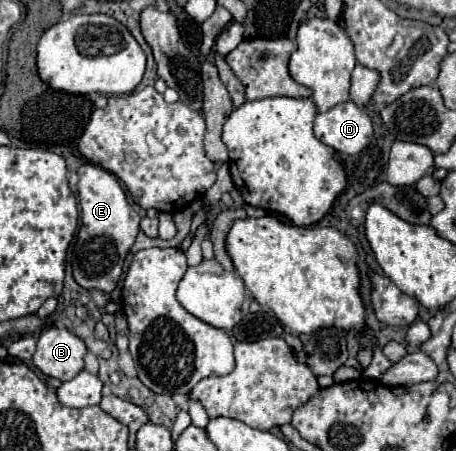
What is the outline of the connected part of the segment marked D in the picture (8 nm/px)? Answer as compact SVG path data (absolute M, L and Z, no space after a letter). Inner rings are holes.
M343 102L337 104L335 108L331 108L329 112L319 112L315 118L315 136L325 142L327 146L335 148L337 152L345 152L345 154L359 154L371 140L373 136L373 124L371 118L367 116L367 112L363 108L359 108L355 102Z

